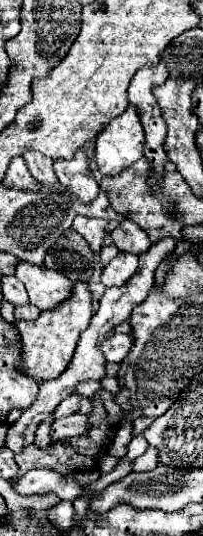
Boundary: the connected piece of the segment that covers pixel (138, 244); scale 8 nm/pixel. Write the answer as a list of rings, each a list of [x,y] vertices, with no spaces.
[[[123,220],[113,232],[113,244],[121,250],[121,252],[129,252],[129,254],[143,254],[145,250],[149,250],[151,240],[147,238],[147,234],[133,224],[131,220]]]

